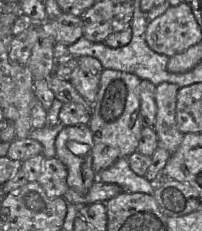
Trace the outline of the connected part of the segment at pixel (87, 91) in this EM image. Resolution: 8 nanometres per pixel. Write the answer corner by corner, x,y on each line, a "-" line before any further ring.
94,57
73,58
76,58
76,67
69,82
88,103
93,105
99,89
101,72
104,68

